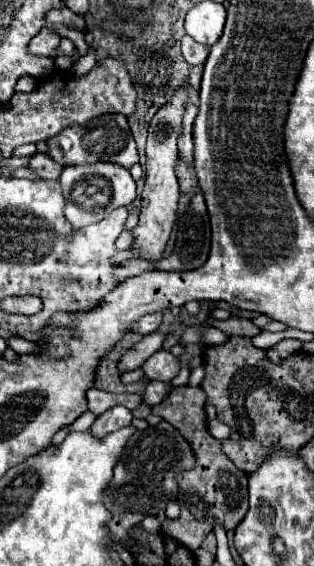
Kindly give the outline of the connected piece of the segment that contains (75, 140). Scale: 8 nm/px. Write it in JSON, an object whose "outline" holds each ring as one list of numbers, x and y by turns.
{"outline":[[106,114,90,120,86,126,70,126,58,136,48,140,48,156,52,156,58,164,96,164,96,162,112,162,124,168,132,168,138,164,136,142,132,138,126,116,122,114]]}

